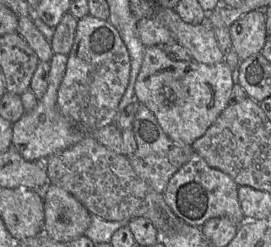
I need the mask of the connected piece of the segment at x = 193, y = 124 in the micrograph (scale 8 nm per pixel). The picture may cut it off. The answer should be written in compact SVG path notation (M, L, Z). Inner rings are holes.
M161 46L145 48L143 61L134 86L134 99L156 117L165 134L177 143L192 145L228 106L236 71L224 61L207 65L171 60Z

